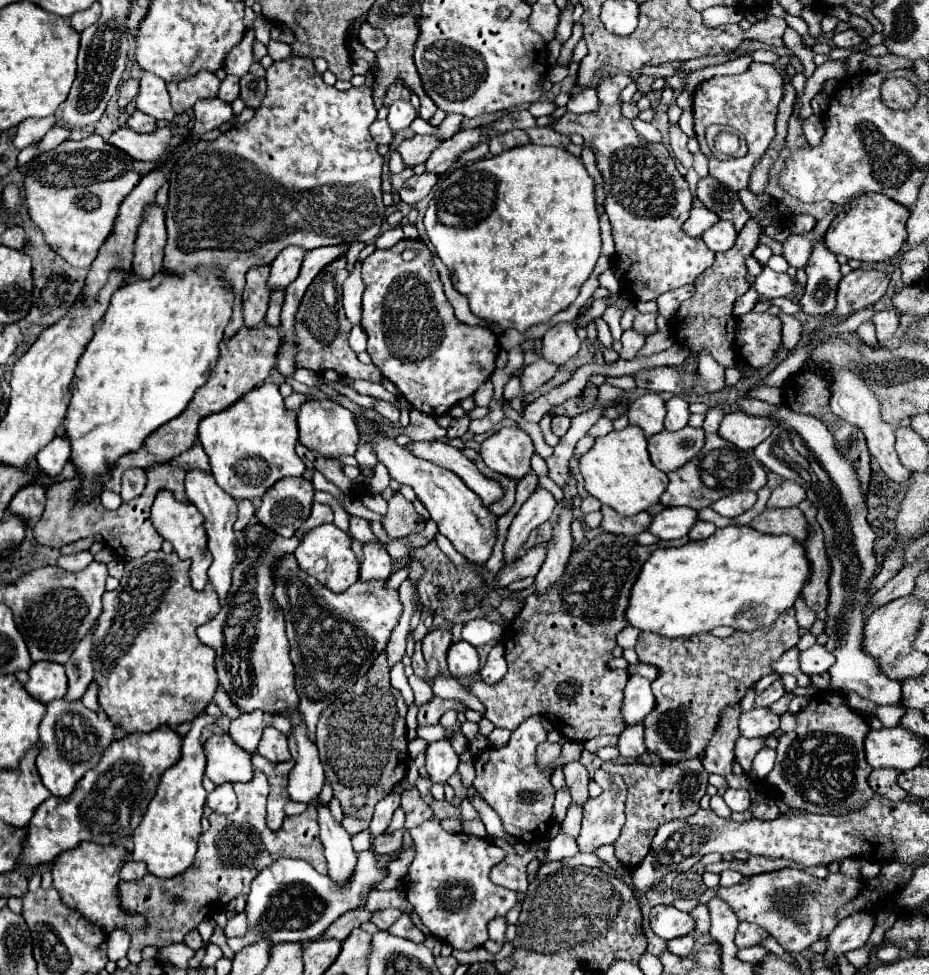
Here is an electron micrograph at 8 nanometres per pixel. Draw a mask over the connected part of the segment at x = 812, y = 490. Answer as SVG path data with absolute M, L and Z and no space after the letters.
M739 399L741 403L741 411L745 413L753 413L753 415L771 415L773 419L779 421L775 433L767 439L767 453L755 453L755 457L773 473L797 481L801 487L805 487L809 491L809 501L817 507L817 523L821 525L823 533L825 533L825 547L827 547L827 555L831 561L831 581L829 581L829 605L827 605L827 649L837 657L835 665L829 669L831 673L831 685L835 691L855 691L859 693L863 699L869 699L877 705L897 705L901 701L901 683L893 681L889 677L885 677L881 673L877 665L877 661L873 657L869 657L863 649L861 649L861 637L863 637L863 611L865 605L869 603L867 597L867 583L869 579L873 579L875 571L877 571L877 561L873 555L873 541L875 541L875 533L871 531L865 515L867 515L867 505L865 499L861 497L861 489L857 487L857 475L853 473L853 465L849 465L849 461L845 461L845 457L841 457L835 449L835 441L833 435L829 433L829 429L825 429L825 425L821 425L821 421L817 421L815 417L803 417L801 413L793 413L787 405L769 405L757 399Z

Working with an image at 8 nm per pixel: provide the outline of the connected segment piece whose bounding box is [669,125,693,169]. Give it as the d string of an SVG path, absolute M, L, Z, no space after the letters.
M669 125L669 137L671 137L673 155L689 169L693 165L693 155L687 149L687 135L681 131L679 125Z

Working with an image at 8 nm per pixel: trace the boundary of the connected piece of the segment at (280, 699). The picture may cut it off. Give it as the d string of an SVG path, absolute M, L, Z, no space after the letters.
M255 523L253 527L245 529L247 541L249 541L249 555L245 561L237 563L233 567L233 585L229 589L229 595L223 603L223 609L217 613L213 621L197 629L197 635L201 641L209 647L215 647L217 655L223 655L227 649L227 641L231 639L253 639L251 641L251 667L253 667L253 679L251 689L233 689L229 691L229 697L233 703L241 709L241 713L249 711L263 711L267 715L289 715L293 709L299 707L299 697L295 691L295 669L289 659L289 641L285 637L285 623L283 613L277 609L273 601L273 579L271 569L273 561L281 557L285 551L295 551L299 545L297 537L285 539L281 535L275 535L271 529L265 529L263 525Z

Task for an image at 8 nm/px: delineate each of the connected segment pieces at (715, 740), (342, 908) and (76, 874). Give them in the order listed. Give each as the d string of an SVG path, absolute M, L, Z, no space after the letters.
M739 703L723 709L717 731L713 733L709 745L705 747L705 753L703 753L703 767L709 773L719 773L719 775L731 773L731 765L735 761L733 747L739 737L739 729L737 729L739 715L741 715Z
M371 851L357 855L357 869L353 881L345 889L337 889L327 875L317 873L307 861L299 859L277 859L267 865L253 881L245 905L247 933L245 937L227 939L229 947L237 953L261 939L271 943L281 941L307 941L319 939L321 933L349 909L357 909L359 895L363 889L373 889L379 881L387 877L387 869L377 867L377 859Z
M83 841L77 849L61 853L53 863L53 885L61 895L61 901L69 909L77 909L95 925L103 925L103 929L113 931L115 927L135 933L137 929L145 927L145 919L129 917L125 911L119 909L117 903L117 873L125 865L127 849L123 845L99 845L91 841Z

